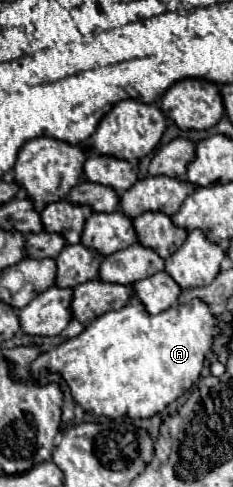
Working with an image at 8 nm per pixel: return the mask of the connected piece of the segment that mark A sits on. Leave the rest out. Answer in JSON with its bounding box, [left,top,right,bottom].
[29,299,217,419]

